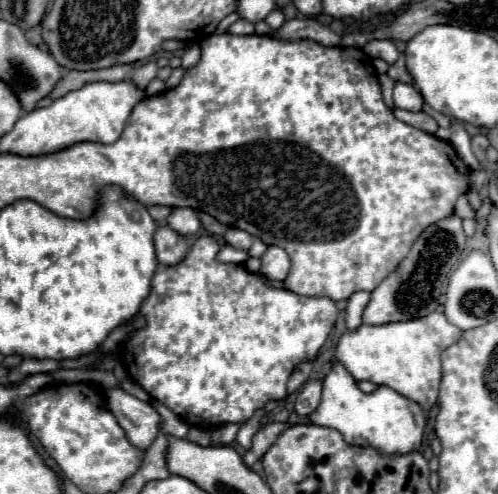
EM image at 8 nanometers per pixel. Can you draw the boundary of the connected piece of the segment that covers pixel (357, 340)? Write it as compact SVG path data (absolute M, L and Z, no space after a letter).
M431 312L425 318L381 324L381 326L359 326L355 332L341 336L335 360L341 362L351 376L359 380L369 380L373 384L383 384L403 394L405 398L417 402L423 410L429 410L437 404L439 384L441 384L441 352L455 344L461 336L461 330L455 328L445 314Z

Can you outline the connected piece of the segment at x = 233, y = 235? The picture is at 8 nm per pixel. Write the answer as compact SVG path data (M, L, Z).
M229 228L225 232L225 240L227 240L227 244L231 244L235 248L241 248L241 250L249 250L251 244L253 244L253 236L249 232L239 230L239 228Z

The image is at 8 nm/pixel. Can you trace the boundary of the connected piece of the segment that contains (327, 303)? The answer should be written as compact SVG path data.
M203 234L179 264L159 266L151 282L151 294L139 310L139 316L145 318L145 326L133 328L125 342L124 360L129 376L141 384L153 400L165 404L185 422L199 428L245 422L269 400L287 398L285 386L291 372L317 356L337 318L333 300L307 298L287 289L269 288L261 272L249 272L243 264L219 262L219 250L219 242L211 234Z

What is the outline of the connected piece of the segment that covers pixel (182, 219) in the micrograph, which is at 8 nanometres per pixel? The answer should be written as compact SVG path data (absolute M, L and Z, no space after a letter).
M173 208L165 222L183 236L191 236L197 234L197 230L201 230L201 222L197 218L195 208Z

